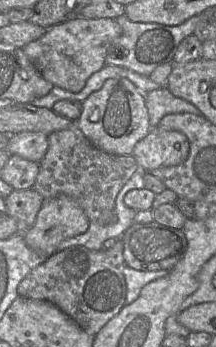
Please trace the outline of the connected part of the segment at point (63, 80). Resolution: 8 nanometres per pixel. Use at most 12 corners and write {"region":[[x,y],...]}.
{"region":[[72,16],[23,51],[78,93],[105,66],[116,19]]}

